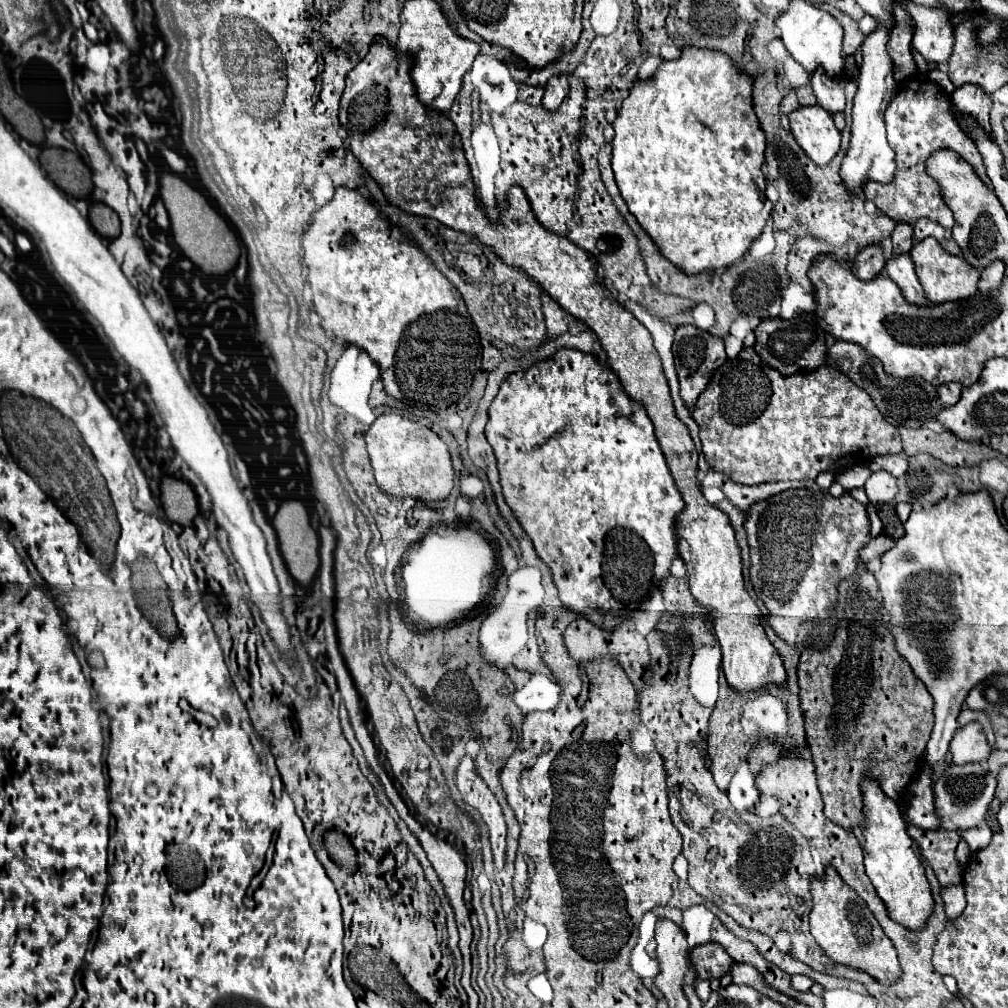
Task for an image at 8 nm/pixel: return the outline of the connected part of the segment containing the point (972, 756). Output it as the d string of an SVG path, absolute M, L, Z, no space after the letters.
M969 723L955 731L953 741L949 745L949 751L953 755L953 765L965 765L965 763L977 763L985 761L991 755L991 747L987 743L987 737L983 731L979 731L979 723Z

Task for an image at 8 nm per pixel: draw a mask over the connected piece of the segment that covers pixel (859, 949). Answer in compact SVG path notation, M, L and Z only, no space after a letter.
M831 867L825 869L823 879L811 881L813 909L809 915L811 935L825 951L825 955L837 963L875 977L881 985L895 985L901 979L901 967L897 961L897 951L885 937L881 925L867 909L863 899L859 899Z

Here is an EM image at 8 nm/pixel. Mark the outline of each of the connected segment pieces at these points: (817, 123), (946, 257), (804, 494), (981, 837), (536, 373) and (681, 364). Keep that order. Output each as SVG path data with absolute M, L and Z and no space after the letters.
M799 107L789 113L789 121L795 141L815 165L823 167L837 155L841 135L823 107Z
M927 237L919 243L915 243L909 255L915 263L919 283L923 285L923 291L931 303L937 305L937 303L945 303L945 301L961 301L961 299L969 299L973 295L977 295L979 271L973 269L971 265L967 265L965 259L945 253L933 237Z
M789 489L771 499L751 505L745 519L745 531L751 549L751 585L755 589L755 595L765 603L769 611L769 627L777 637L789 641L789 645L825 641L837 621L837 587L855 573L859 563L859 549L865 547L871 539L865 505L861 505L847 493L843 493L841 497L831 497L823 491Z
M983 825L983 831L957 831L961 835L963 841L967 841L969 849L973 853L979 853L981 849L985 849L991 841L991 829L987 825Z
M561 349L551 361L543 361L539 365L529 367L523 373L513 373L499 389L497 397L493 399L489 407L489 423L485 427L485 435L489 445L495 451L497 457L497 469L499 469L499 481L503 487L503 497L505 503L511 507L513 515L521 523L523 531L531 537L533 547L537 555L545 561L545 565L551 571L553 583L559 591L559 599L563 605L577 615L581 613L585 619L589 619L593 625L601 629L615 629L621 625L627 617L623 611L635 611L641 603L649 597L653 587L659 587L665 577L669 575L671 563L677 557L677 535L675 535L675 523L677 515L683 509L683 499L673 483L673 477L669 473L669 467L665 463L665 457L661 453L661 447L655 439L653 425L645 413L645 409L633 401L621 387L617 375L599 363L597 357L591 357L589 353L575 351L575 349Z
M681 325L675 329L675 341L673 341L673 355L675 355L675 369L677 369L677 377L679 377L679 395L683 399L683 403L691 409L697 403L697 397L701 395L701 391L707 387L709 377L715 373L715 369L719 369L725 361L725 347L723 347L723 339L697 329L695 325Z

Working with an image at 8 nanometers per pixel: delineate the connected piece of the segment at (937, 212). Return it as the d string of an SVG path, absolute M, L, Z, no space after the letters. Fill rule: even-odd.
M915 73L897 87L897 93L885 109L885 125L887 141L895 151L897 161L895 179L887 185L865 185L863 191L865 199L873 201L877 209L891 217L895 223L913 223L915 219L925 217L939 223L945 229L951 229L955 225L953 211L949 209L949 205L945 205L941 185L931 175L927 175L925 169L925 161L929 159L929 155L933 155L939 149L953 149L955 153L959 153L963 161L969 161L969 165L973 165L973 171L981 177L981 181L985 181L987 189L993 189L993 183L987 177L983 159L975 143L965 135L965 131L959 127L955 119L951 95L945 95L943 89L935 81L929 81L927 75Z

